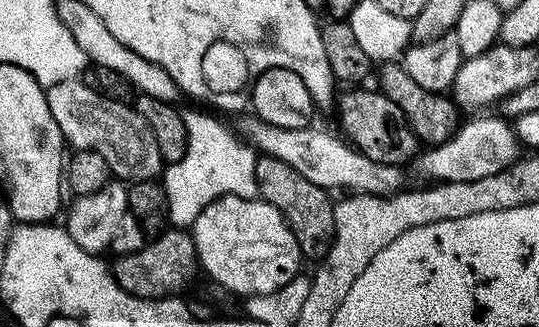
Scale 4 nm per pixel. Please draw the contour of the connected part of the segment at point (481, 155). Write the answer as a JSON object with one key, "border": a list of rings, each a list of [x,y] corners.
{"border":[[[481,116],[472,117],[475,119],[466,126],[464,123],[448,141],[426,149],[416,159],[415,166],[421,169],[423,177],[434,178],[431,180],[437,184],[475,181],[490,178],[496,174],[504,174],[513,167],[519,158],[517,153],[523,150],[516,129],[501,116],[496,116],[497,118],[477,117]]]}

